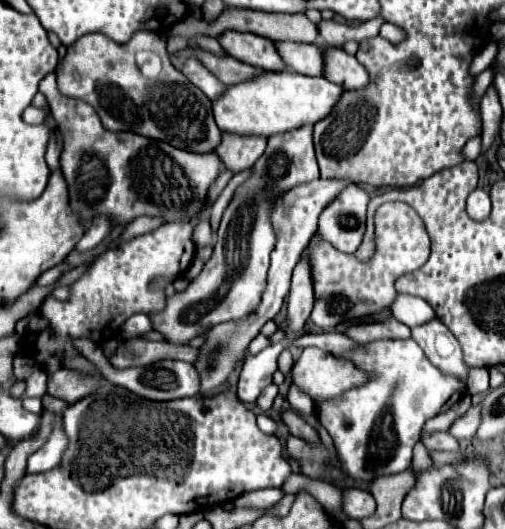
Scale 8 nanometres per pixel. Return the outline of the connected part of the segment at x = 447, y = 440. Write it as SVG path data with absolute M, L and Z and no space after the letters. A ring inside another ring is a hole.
M433 433L423 439L423 445L429 451L459 451L457 439L453 439L449 433Z

